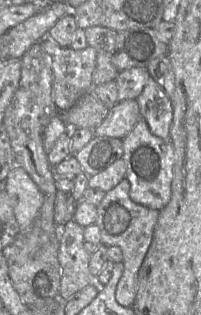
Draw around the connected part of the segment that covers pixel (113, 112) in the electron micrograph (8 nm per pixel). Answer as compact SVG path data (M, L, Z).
M137 100L118 101L109 109L102 124L93 131L93 136L123 140L131 133L140 117Z

